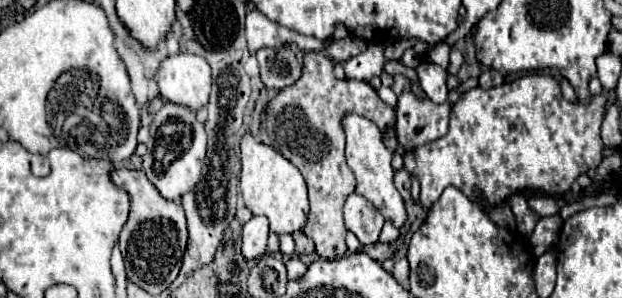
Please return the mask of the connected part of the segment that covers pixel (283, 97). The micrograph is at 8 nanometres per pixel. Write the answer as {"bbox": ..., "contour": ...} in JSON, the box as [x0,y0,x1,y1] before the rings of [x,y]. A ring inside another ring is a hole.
{"bbox":[259,53,395,259],"contour":[[[305,53],[301,79],[281,89],[269,101],[261,115],[259,129],[261,141],[289,159],[307,181],[311,211],[303,233],[315,241],[315,251],[323,259],[339,259],[347,251],[343,203],[355,191],[355,175],[345,165],[343,117],[357,113],[371,119],[381,131],[395,121],[393,107],[387,107],[369,83],[355,79],[339,81],[333,75],[333,65],[335,61],[323,53]]]}

